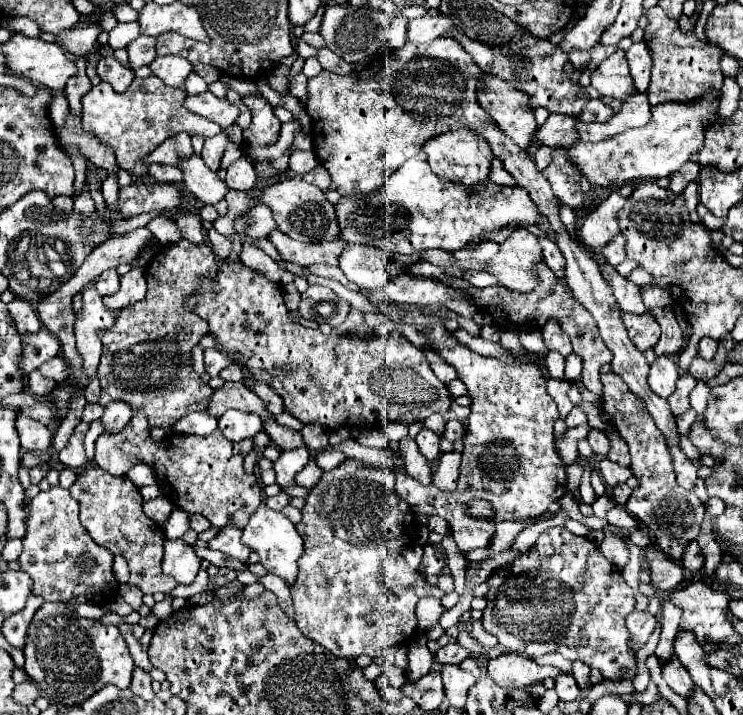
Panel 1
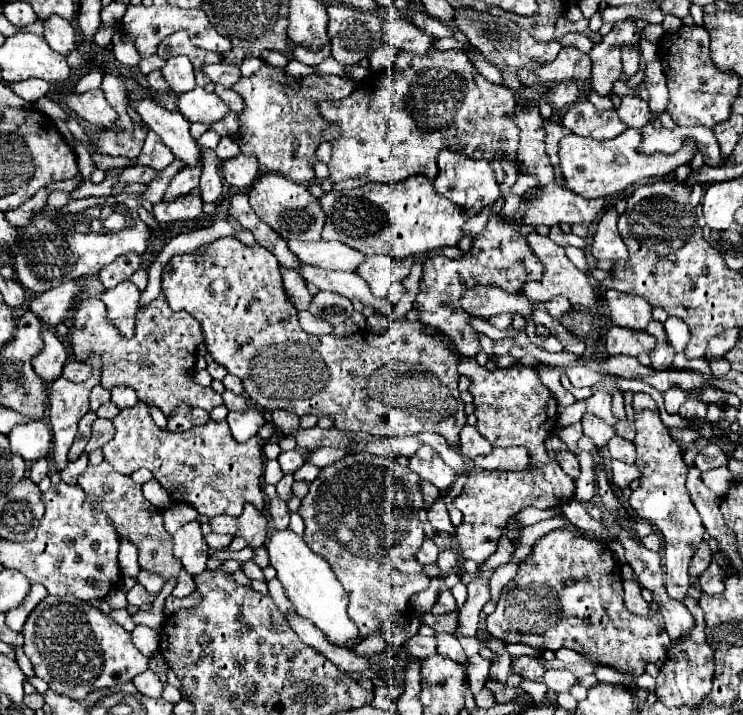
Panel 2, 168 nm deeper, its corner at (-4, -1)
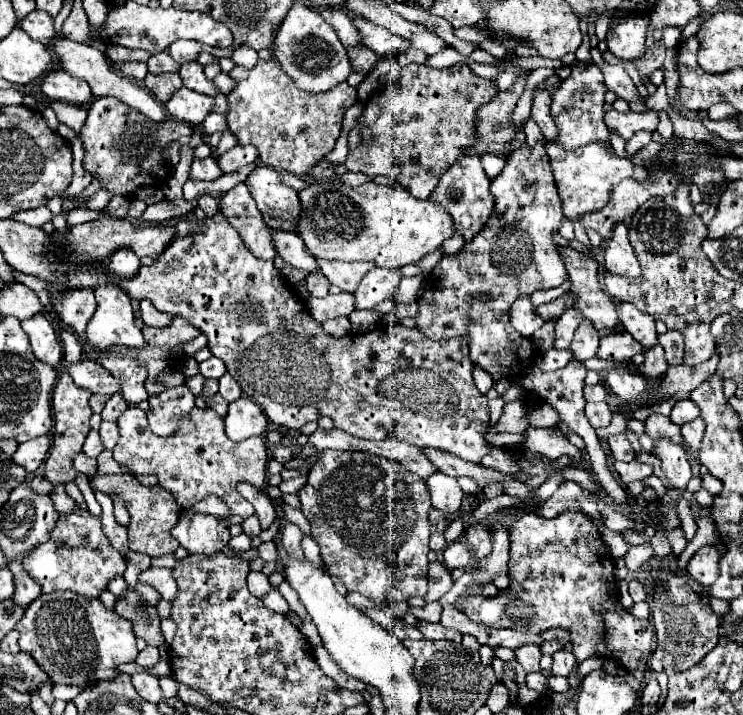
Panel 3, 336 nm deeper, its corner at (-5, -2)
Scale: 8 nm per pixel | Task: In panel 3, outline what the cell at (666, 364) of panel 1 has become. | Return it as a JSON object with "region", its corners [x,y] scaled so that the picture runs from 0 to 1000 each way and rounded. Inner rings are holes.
{"region":[[[918,558],[918,561],[913,561],[913,564],[907,566],[904,580],[902,580],[902,589],[918,597],[918,594],[923,594],[923,592],[934,589],[939,580],[942,580],[939,566],[937,566],[937,564],[931,564],[929,558]]]}

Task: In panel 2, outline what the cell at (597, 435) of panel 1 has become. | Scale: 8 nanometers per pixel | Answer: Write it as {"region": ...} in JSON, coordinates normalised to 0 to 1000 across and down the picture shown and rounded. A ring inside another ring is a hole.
{"region":[[[795,579],[785,582],[785,607],[793,610],[806,629],[812,629],[817,624],[817,618],[828,610],[822,596],[817,596],[812,587],[806,587],[806,585],[795,582]]]}

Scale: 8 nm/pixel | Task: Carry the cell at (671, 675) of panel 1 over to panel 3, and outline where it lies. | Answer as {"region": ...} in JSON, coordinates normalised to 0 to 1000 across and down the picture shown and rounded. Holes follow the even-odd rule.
{"region":[[[759,715],[746,726],[735,726],[724,717],[705,717],[700,726],[689,731],[689,762],[686,762],[686,818],[665,835],[635,832],[624,838],[619,855],[638,871],[649,871],[654,877],[681,877],[681,880],[703,880],[708,885],[735,883],[740,877],[756,877],[767,883],[767,894],[773,908],[789,913],[783,924],[791,919],[816,919],[840,930],[856,952],[867,952],[869,927],[875,919],[880,880],[872,866],[856,866],[837,852],[829,852],[829,818],[826,807],[818,801],[826,799],[826,782],[821,779],[805,740],[791,726],[791,720],[781,715]]]}

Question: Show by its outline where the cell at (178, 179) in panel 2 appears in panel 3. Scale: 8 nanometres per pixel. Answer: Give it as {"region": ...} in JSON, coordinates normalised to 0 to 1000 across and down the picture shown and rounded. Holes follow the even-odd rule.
{"region":[[[277,220],[277,222],[261,222],[258,225],[258,242],[256,250],[272,250],[272,253],[288,253],[296,250],[301,242],[296,239],[293,228],[288,220]]]}

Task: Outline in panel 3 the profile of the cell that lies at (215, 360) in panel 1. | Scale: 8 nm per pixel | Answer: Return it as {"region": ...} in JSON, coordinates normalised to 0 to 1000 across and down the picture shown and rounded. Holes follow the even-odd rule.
{"region":[[[288,497],[283,502],[277,502],[277,505],[272,505],[266,513],[269,513],[269,524],[285,527],[285,530],[296,530],[304,522],[301,505],[293,502],[293,499],[288,499]]]}

